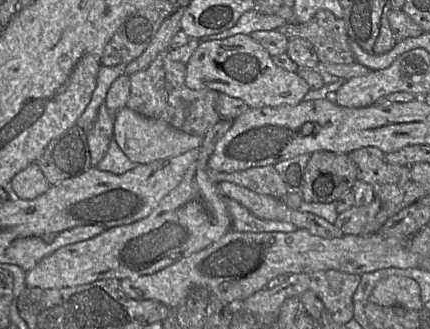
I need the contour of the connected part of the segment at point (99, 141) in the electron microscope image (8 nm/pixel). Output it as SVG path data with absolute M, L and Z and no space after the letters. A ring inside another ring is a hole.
M104 102L99 108L93 127L87 132L93 167L98 165L108 150L109 143L113 139L115 119L116 113L108 110Z

